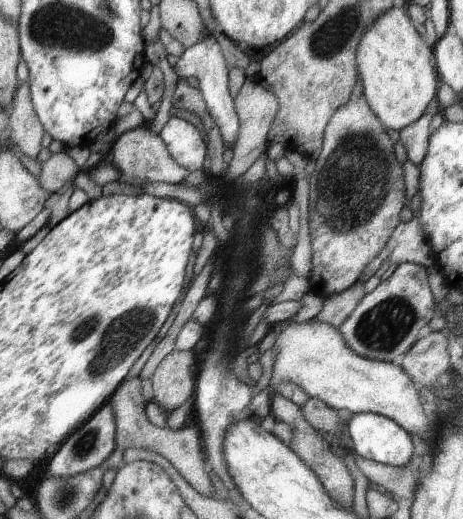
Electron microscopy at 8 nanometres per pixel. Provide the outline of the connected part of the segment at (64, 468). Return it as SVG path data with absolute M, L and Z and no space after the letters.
M107 404L98 411L93 418L88 419L73 435L66 439L66 443L56 451L52 462L48 465L47 474L50 478L70 478L94 467L104 465L104 462L115 451L116 423L111 409Z

